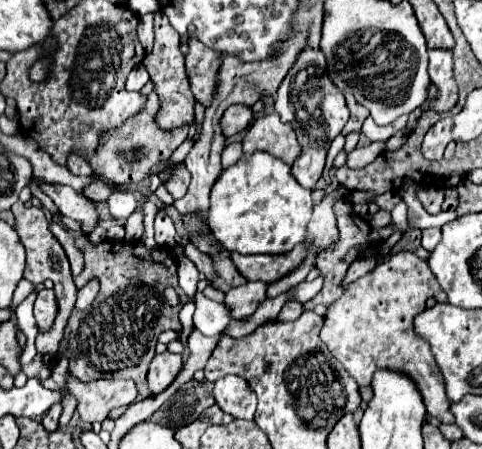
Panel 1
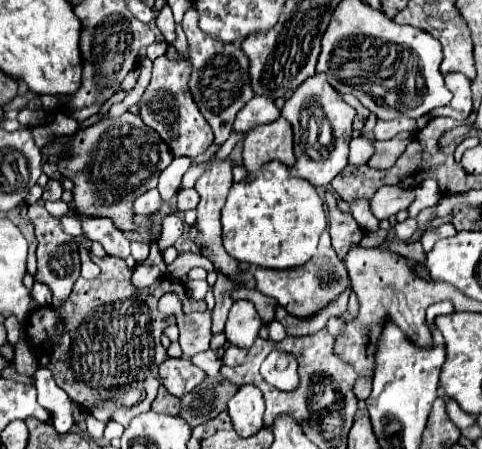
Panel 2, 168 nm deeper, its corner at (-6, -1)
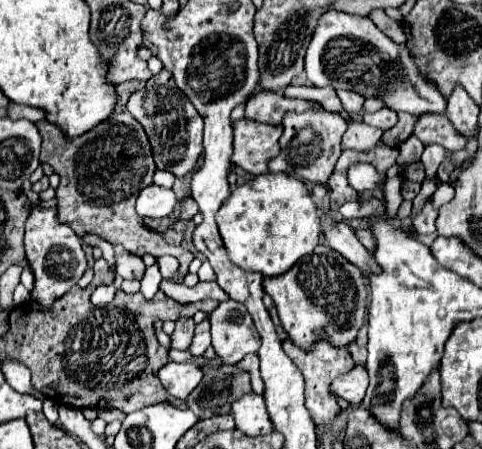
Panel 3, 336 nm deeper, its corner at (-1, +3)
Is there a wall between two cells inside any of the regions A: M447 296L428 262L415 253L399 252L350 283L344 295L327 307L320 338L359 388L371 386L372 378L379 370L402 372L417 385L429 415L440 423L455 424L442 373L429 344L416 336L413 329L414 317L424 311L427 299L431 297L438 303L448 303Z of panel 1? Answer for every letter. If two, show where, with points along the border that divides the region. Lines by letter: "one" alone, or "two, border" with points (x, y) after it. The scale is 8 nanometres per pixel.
A: one

